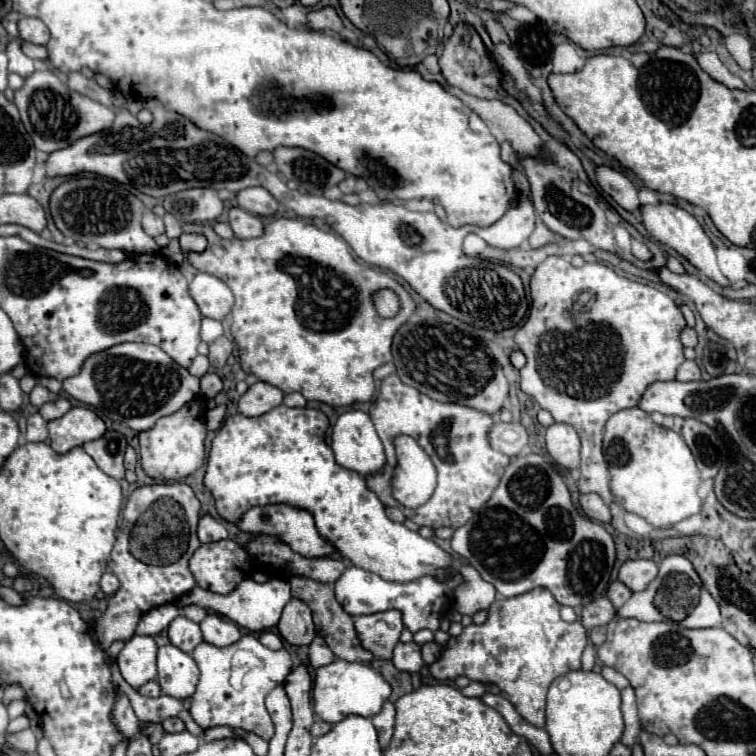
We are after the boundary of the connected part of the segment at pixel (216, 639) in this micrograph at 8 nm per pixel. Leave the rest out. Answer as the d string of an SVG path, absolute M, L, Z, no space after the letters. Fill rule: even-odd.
M207 615L207 619L201 621L201 631L203 639L217 647L229 647L241 639L239 627L221 615Z

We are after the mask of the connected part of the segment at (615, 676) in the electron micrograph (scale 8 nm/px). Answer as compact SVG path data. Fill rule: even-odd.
M603 667L601 675L603 675L609 683L613 683L617 689L625 689L625 687L629 685L629 681L627 681L619 671L615 671L613 667Z

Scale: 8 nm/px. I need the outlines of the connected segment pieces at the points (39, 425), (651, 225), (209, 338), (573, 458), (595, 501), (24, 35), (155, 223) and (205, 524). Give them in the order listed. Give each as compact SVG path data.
M33 413L27 419L25 439L27 441L47 441L47 437L49 437L49 433L47 433L47 421L39 413Z
M673 203L641 205L639 211L641 211L641 219L643 219L643 225L645 225L647 233L649 233L653 239L657 239L659 243L663 243L663 245L675 249L677 253L681 253L685 259L689 259L691 265L695 265L695 267L697 267L701 273L705 273L709 279L713 279L713 281L719 283L719 285L733 285L735 289L741 289L741 287L747 285L747 283L731 283L731 281L727 281L727 279L721 275L721 271L719 271L719 267L717 267L713 243L709 241L709 237L705 235L705 231L701 229L701 225L697 223L697 219L695 219L691 213L687 213L685 209L681 209L681 207L673 205Z
M203 319L203 325L201 325L201 339L205 343L213 343L217 337L223 335L223 327L219 321L215 319Z
M553 423L547 427L545 433L547 451L553 457L553 461L565 469L577 469L579 467L579 451L581 441L577 431L571 425L565 423Z
M595 493L581 495L579 503L581 503L581 509L585 511L587 517L591 517L591 519L595 519L599 523L611 523L611 511L609 511L609 507L603 503L603 499L599 495L595 495Z
M21 17L19 19L19 37L29 43L45 45L49 41L49 29L37 17Z
M147 211L147 213L143 215L143 229L145 229L145 233L151 235L151 237L157 237L157 235L165 233L163 219L157 217L153 211Z
M203 515L203 517L199 519L197 535L199 535L199 541L201 541L201 543L211 543L211 541L227 539L225 527L223 527L219 521L215 521L211 515Z

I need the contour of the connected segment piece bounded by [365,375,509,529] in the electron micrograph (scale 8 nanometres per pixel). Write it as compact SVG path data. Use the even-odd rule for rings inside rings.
M389 375L381 381L377 397L375 401L371 401L369 415L371 421L375 423L377 435L385 445L387 463L385 469L381 469L381 473L373 473L373 477L365 477L365 483L381 499L383 505L401 507L391 497L391 475L397 465L393 437L397 435L413 437L421 445L421 449L425 449L425 453L433 459L439 477L435 493L423 507L403 511L403 515L415 521L417 525L427 525L433 529L437 527L457 529L465 525L471 519L471 515L491 497L491 493L501 481L505 467L509 465L509 457L495 451L489 445L489 429L495 423L493 415L457 403L433 401L431 397L419 393L417 389L403 385L397 375Z

